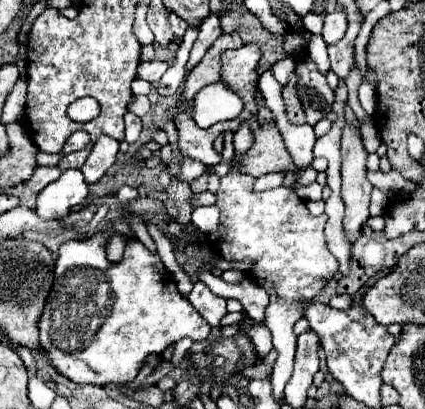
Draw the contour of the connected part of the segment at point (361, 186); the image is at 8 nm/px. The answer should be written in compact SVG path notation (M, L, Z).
M345 124L341 136L341 154L343 154L343 200L345 200L345 220L343 230L347 240L353 244L369 218L369 196L371 182L365 178L365 160L367 152L359 138L359 130L355 126Z

